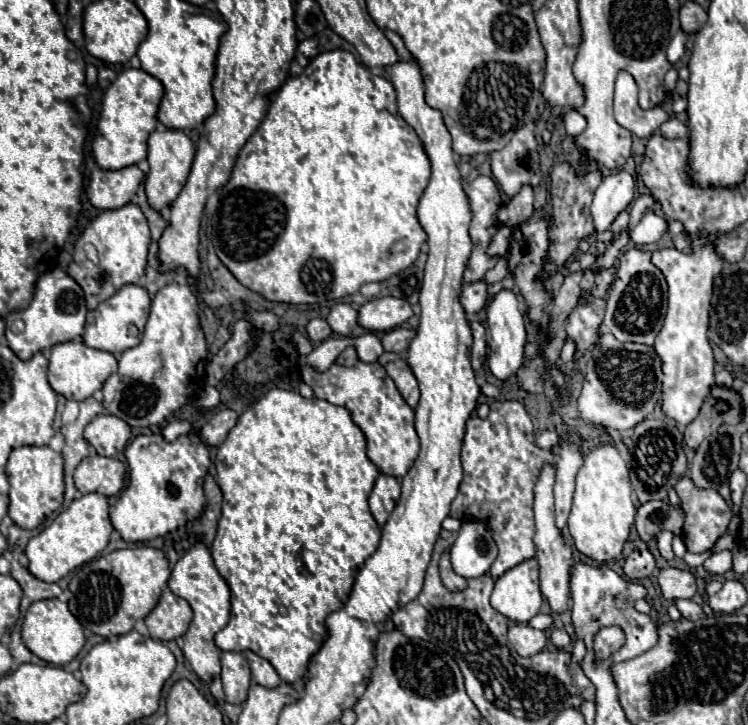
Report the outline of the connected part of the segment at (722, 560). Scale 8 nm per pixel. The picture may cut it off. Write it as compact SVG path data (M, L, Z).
M720 551L720 553L714 553L706 559L704 567L710 571L710 573L716 573L716 575L724 575L728 569L732 569L732 551Z

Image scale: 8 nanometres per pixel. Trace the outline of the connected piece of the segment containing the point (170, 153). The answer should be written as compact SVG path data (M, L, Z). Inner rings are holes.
M156 129L150 133L150 139L148 139L148 163L150 163L150 171L146 175L146 195L148 195L148 203L160 211L162 207L170 205L180 189L184 187L184 181L190 173L190 167L192 167L192 161L194 161L194 143L192 139L184 133L184 131L178 131L178 129Z

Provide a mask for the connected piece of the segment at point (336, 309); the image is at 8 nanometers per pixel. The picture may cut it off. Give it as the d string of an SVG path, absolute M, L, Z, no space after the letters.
M338 303L330 309L330 315L326 317L326 321L334 333L346 337L358 325L358 311L348 303Z

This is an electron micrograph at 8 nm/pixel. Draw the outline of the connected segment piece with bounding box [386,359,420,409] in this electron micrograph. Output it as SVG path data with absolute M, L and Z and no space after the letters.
M404 359L390 361L390 363L386 363L386 371L388 371L388 375L394 379L394 383L396 383L400 395L404 397L404 401L406 401L412 409L416 409L418 397L420 397L420 393L418 393L418 381L416 381L416 377L412 375L412 371L408 369L406 361L404 361Z

